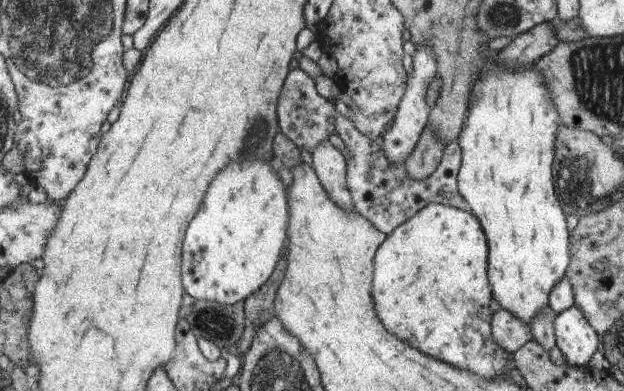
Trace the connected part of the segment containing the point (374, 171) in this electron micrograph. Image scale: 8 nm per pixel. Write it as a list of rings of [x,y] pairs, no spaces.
[[[338,114],[336,121],[337,134],[345,143],[350,154],[350,160],[347,161],[347,181],[352,193],[354,209],[372,221],[382,232],[387,235],[393,233],[397,227],[403,225],[405,221],[411,219],[430,203],[445,204],[468,212],[472,211],[458,186],[458,175],[462,164],[462,149],[458,140],[453,140],[444,149],[441,163],[431,177],[414,180],[409,177],[406,164],[392,166],[384,149],[361,133],[353,119]]]

